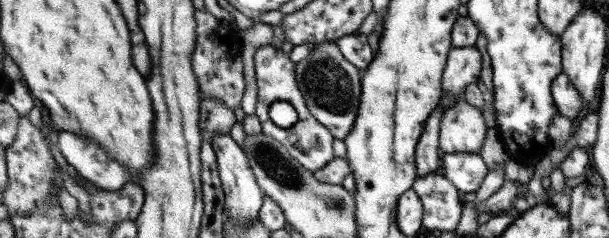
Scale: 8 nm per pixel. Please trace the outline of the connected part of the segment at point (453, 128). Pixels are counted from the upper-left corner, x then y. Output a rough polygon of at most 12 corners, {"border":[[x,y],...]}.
{"border":[[459,99],[444,112],[443,155],[480,154],[480,110]]}

